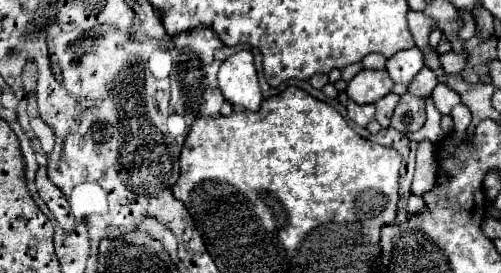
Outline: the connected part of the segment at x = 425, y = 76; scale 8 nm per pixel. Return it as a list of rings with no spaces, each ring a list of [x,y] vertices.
[[[424,66],[424,68],[414,76],[414,80],[412,80],[408,92],[412,92],[414,96],[428,98],[428,96],[432,94],[432,90],[436,88],[436,84],[438,84],[438,78],[436,78],[434,70],[430,70],[430,68]]]

